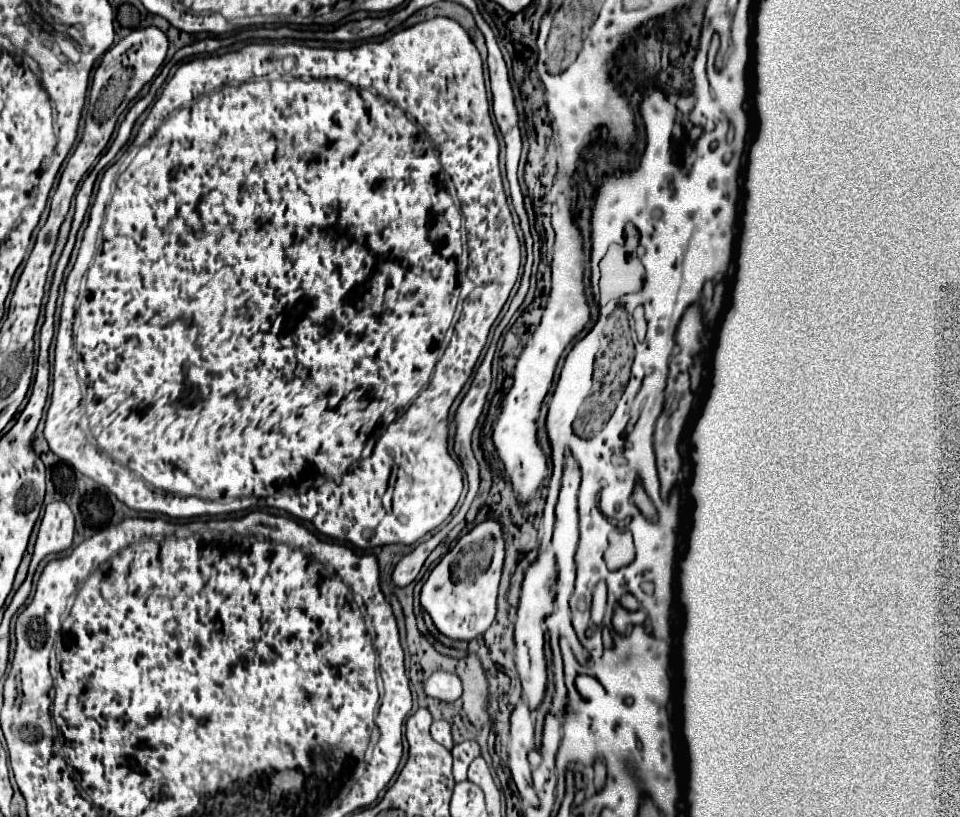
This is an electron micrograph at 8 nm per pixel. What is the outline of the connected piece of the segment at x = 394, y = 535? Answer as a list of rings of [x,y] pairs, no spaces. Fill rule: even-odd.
[[[430,18],[392,34],[384,42],[366,42],[354,48],[308,48],[292,42],[280,44],[276,40],[248,44],[238,52],[222,56],[184,62],[166,82],[162,96],[130,142],[122,162],[104,170],[95,202],[89,209],[89,222],[79,251],[64,282],[61,320],[55,338],[53,390],[44,426],[44,438],[56,456],[62,452],[62,456],[58,456],[61,461],[108,488],[120,502],[136,512],[154,512],[168,518],[196,518],[266,506],[284,510],[298,520],[308,520],[320,534],[350,542],[360,550],[386,544],[416,544],[450,516],[462,492],[462,472],[446,450],[448,410],[472,374],[490,326],[506,304],[520,268],[520,242],[502,188],[498,140],[488,114],[482,60],[458,22],[450,18]],[[272,72],[278,72],[278,76],[286,72],[296,78],[308,76],[310,80],[272,80],[268,78]],[[462,224],[468,224],[470,266],[467,278],[474,282],[474,290],[463,302],[460,320],[444,352],[442,342],[460,296],[436,296],[436,252],[438,260],[454,264],[454,272],[458,272],[456,258],[462,254],[463,247],[467,247],[467,233]],[[85,275],[88,294],[84,300],[79,300],[81,279]],[[378,428],[386,430],[376,440],[371,456],[350,470],[352,464],[360,460],[366,440]],[[394,466],[398,468],[398,478],[392,510],[386,512],[381,499]],[[334,478],[342,478],[342,482],[338,485]],[[322,480],[326,481],[316,488],[314,484]],[[286,486],[310,488],[302,488],[308,491],[298,493],[302,490],[290,490]]]

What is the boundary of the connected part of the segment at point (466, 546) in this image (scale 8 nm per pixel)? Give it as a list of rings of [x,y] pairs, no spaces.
[[[486,520],[464,534],[430,572],[420,592],[420,606],[430,614],[436,630],[450,640],[474,640],[496,616],[496,594],[502,574],[504,540],[496,520]]]

